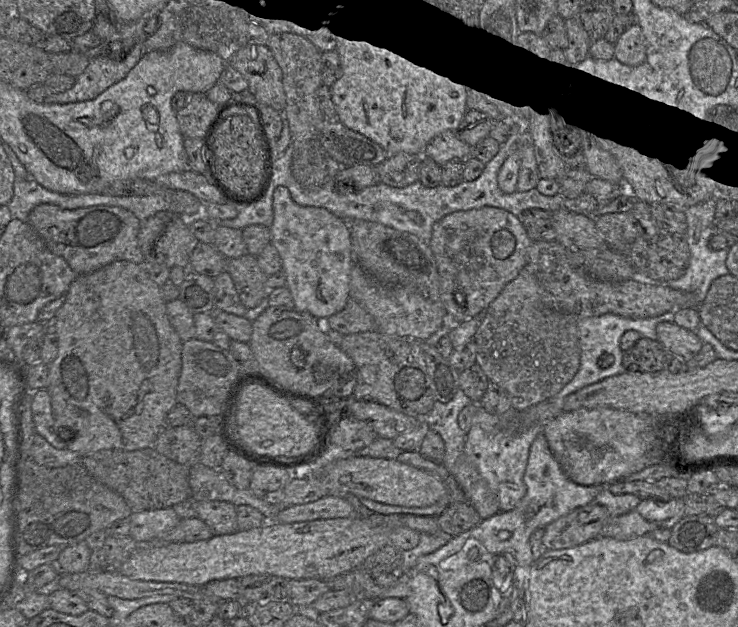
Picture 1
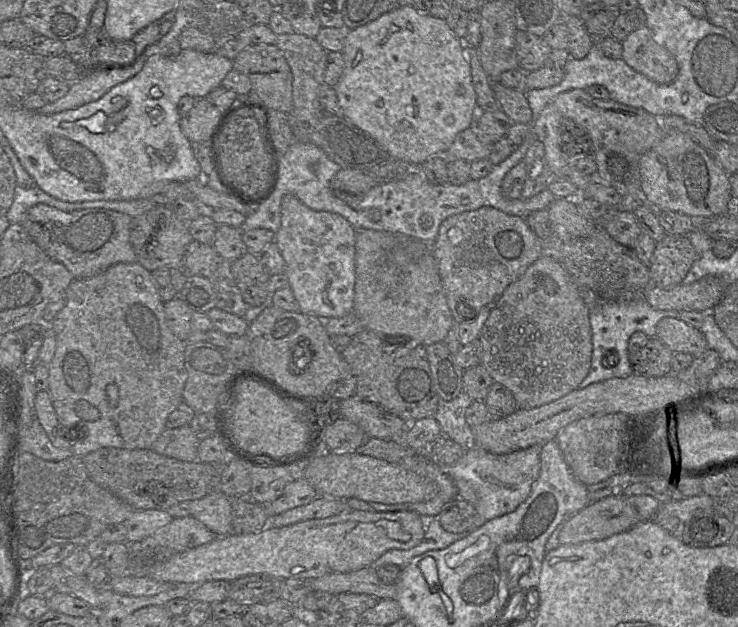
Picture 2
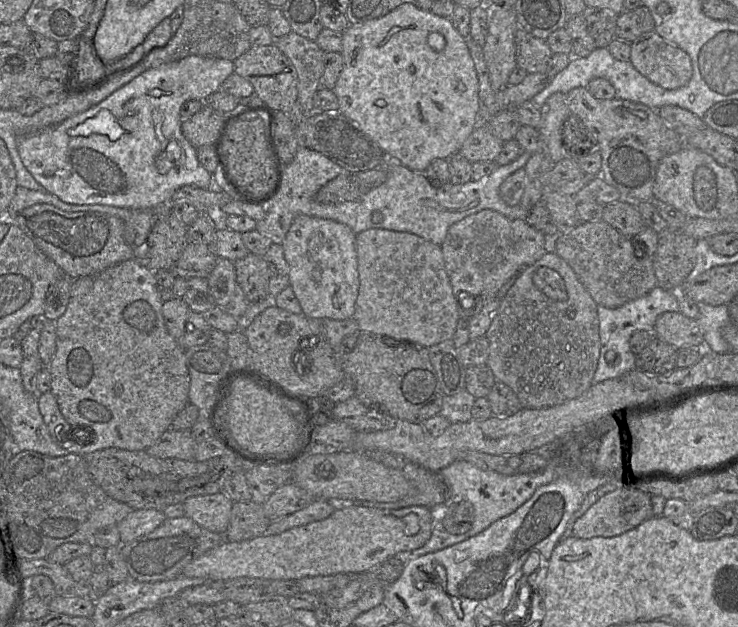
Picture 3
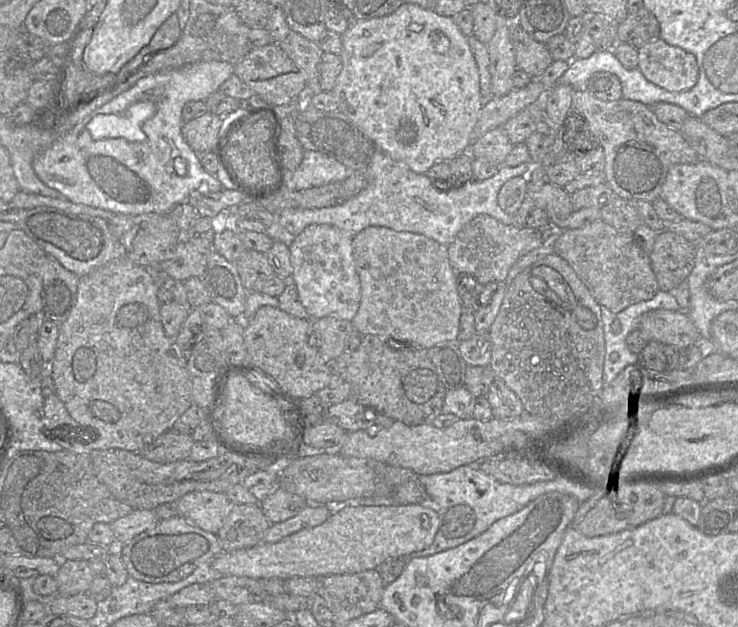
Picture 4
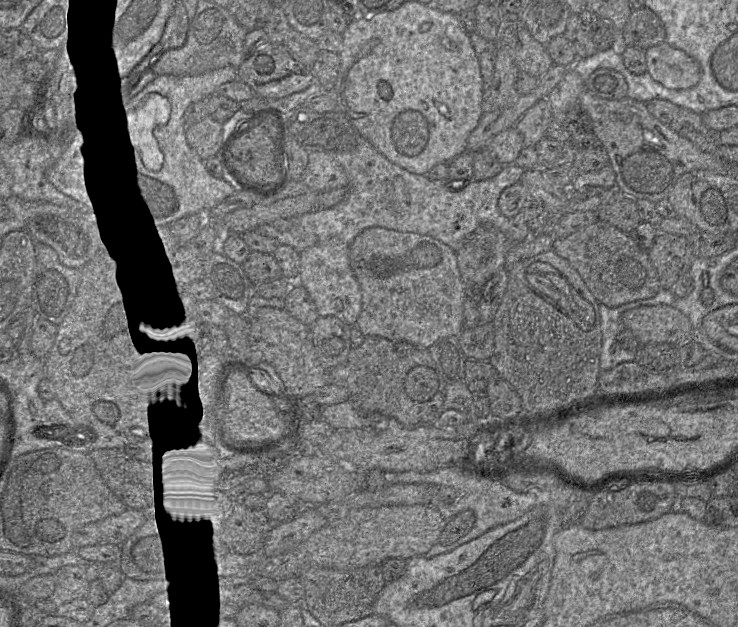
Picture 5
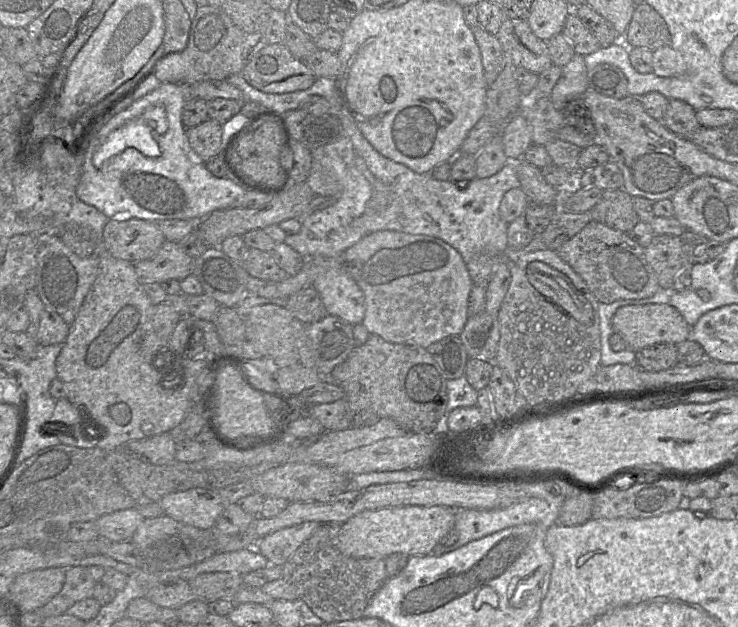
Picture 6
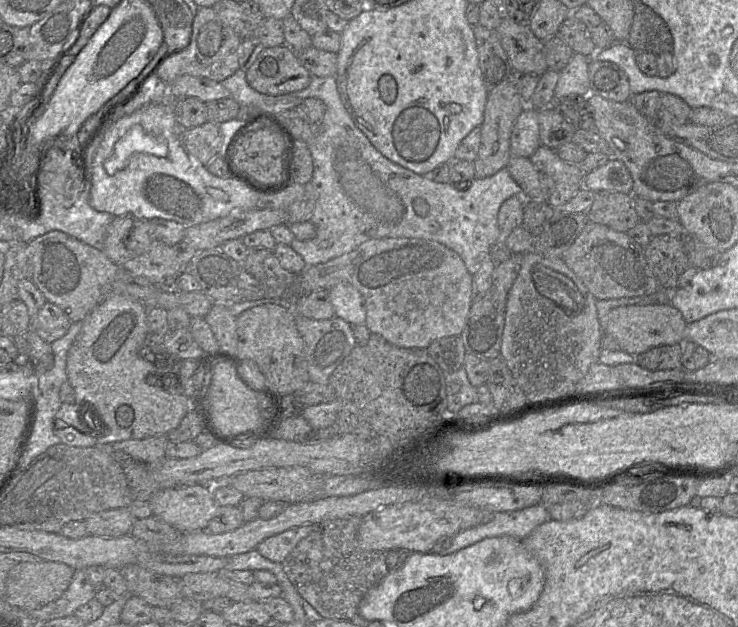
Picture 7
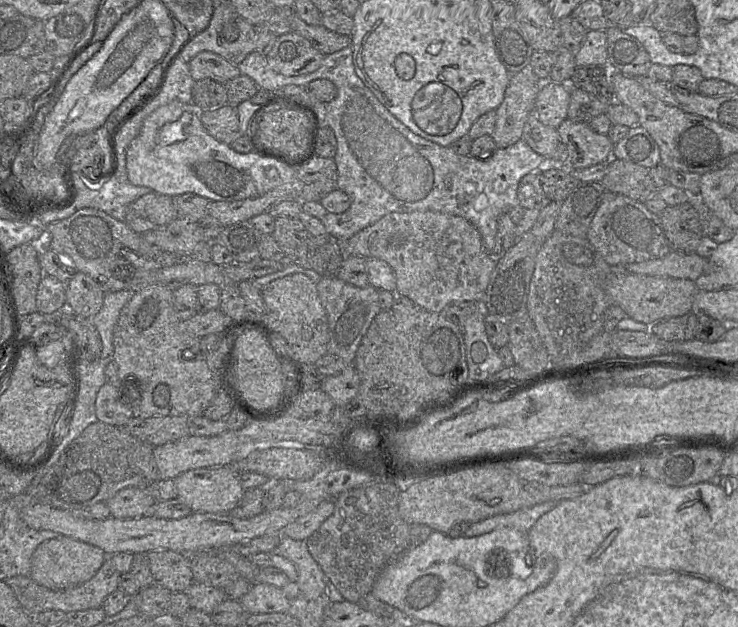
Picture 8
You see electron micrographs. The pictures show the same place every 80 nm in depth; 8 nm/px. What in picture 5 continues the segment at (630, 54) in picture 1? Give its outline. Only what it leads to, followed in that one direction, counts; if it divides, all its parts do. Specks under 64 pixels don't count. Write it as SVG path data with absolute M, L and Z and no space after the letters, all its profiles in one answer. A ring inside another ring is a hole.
M663 42L646 49L645 55L647 72L666 88L688 89L700 81L699 63L683 50Z

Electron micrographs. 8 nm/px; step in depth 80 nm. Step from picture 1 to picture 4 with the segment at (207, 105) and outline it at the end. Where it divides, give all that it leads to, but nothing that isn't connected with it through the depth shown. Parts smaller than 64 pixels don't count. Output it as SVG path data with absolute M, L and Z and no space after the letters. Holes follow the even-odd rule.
M206 111L182 124L182 135L196 153L216 152L222 135L222 117Z

